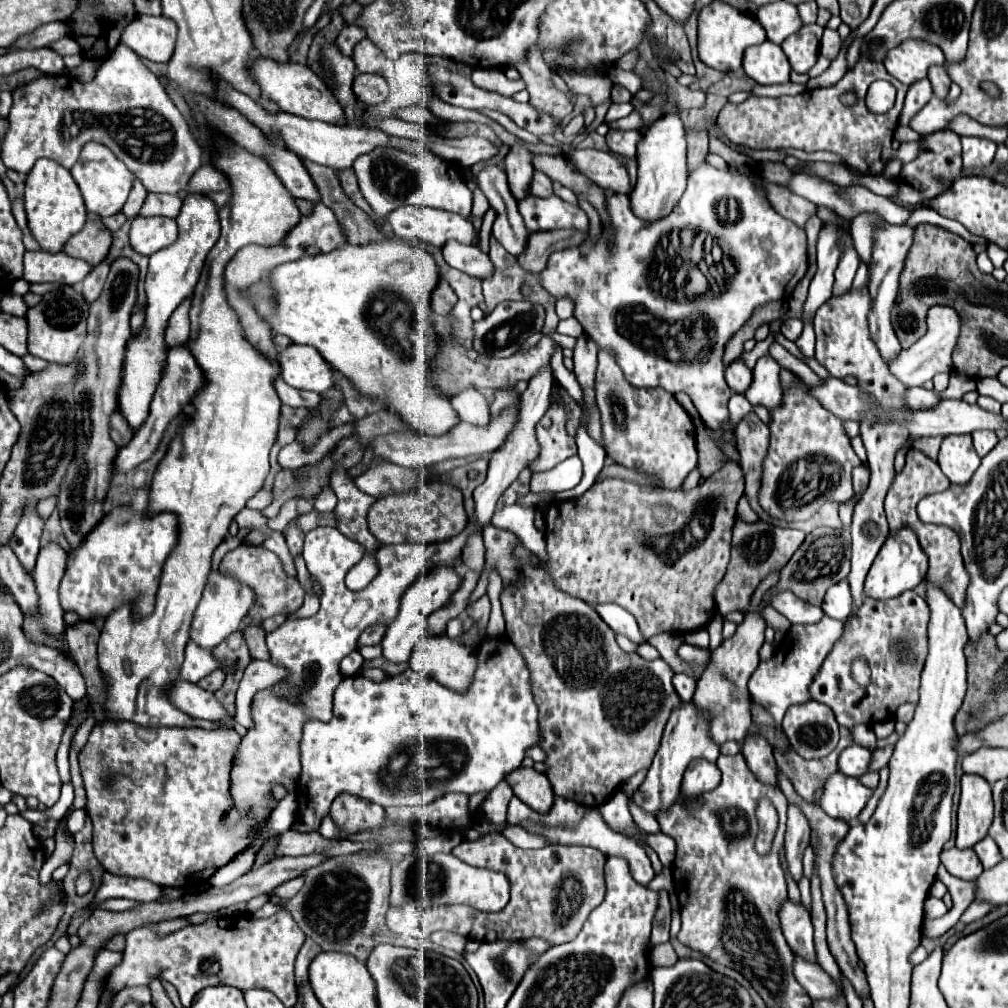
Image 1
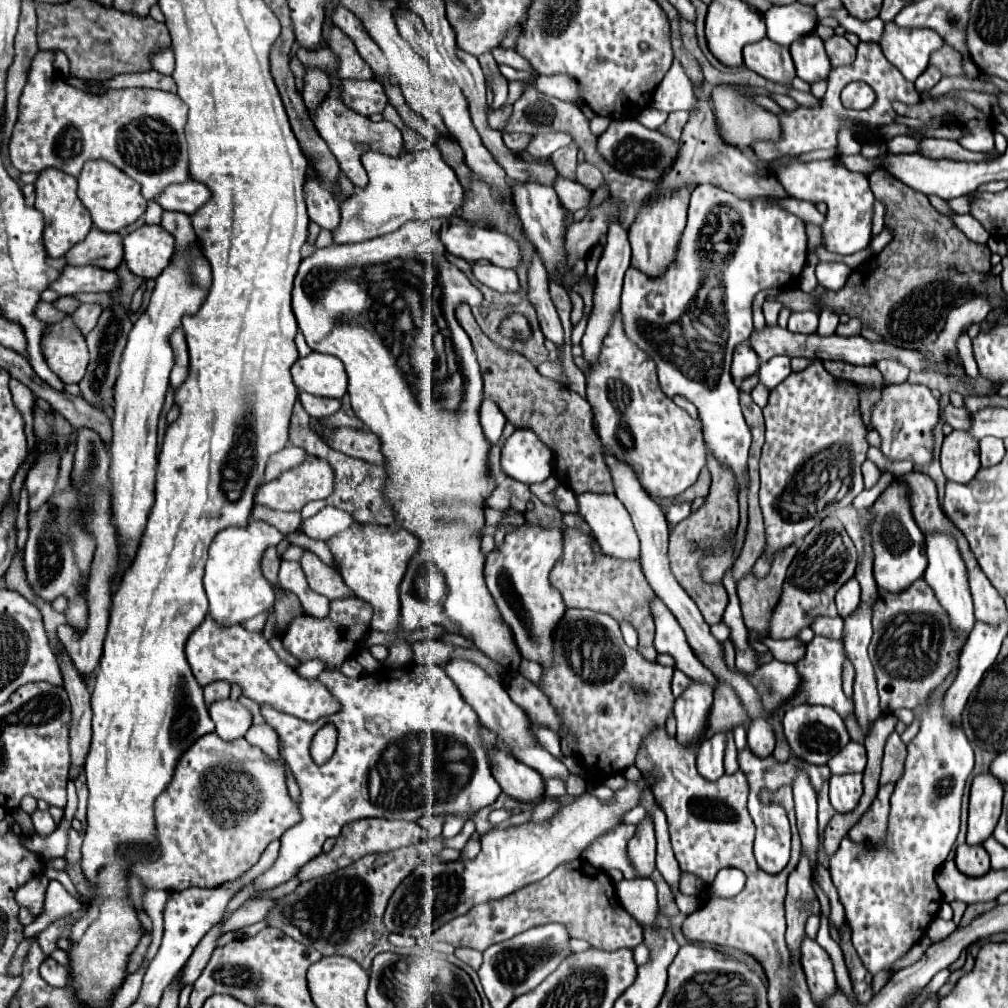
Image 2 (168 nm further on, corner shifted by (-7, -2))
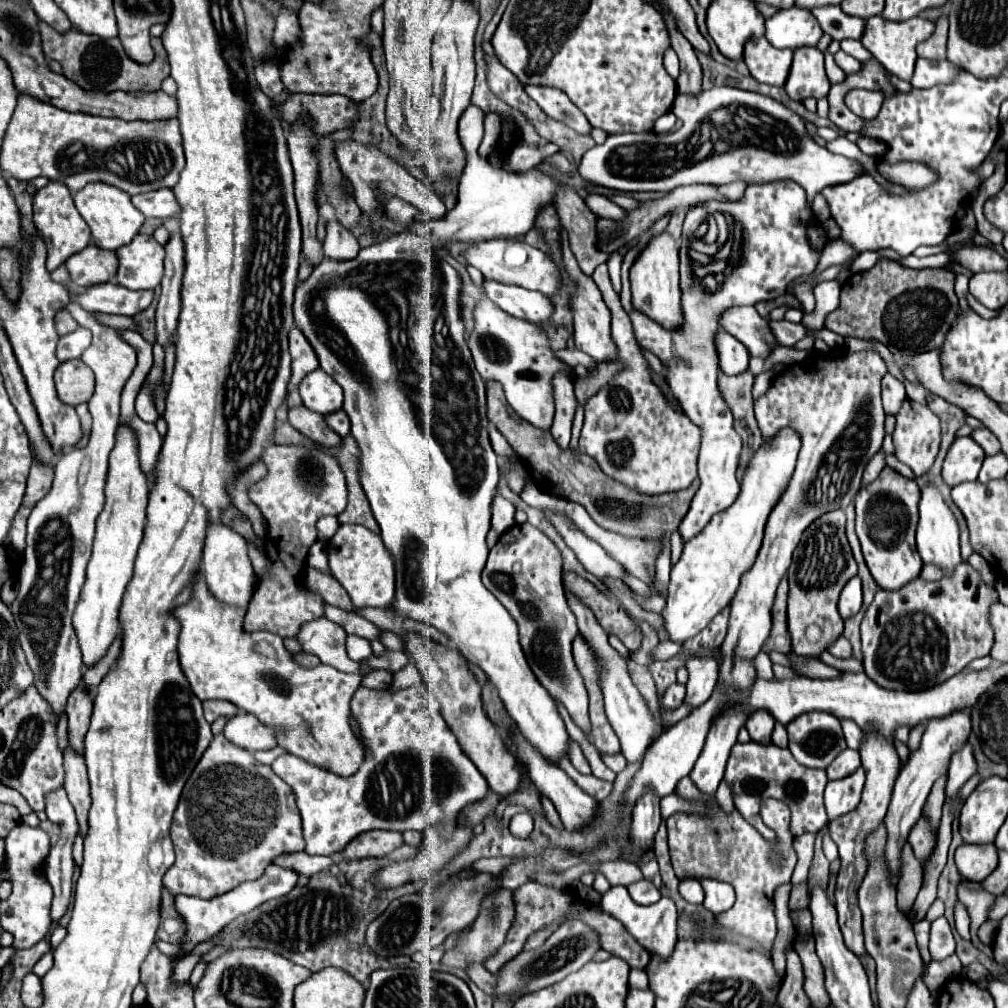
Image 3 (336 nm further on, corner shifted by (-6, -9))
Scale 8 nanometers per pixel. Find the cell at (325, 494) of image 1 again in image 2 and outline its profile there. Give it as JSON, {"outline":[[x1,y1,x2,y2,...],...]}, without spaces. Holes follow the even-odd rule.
{"outline":[[324,507,318,515,314,515,312,519,304,519,302,521,302,531,310,537,310,539,320,539,320,541,328,541,332,535,336,535,338,531,350,527,354,521,350,519,350,515,346,515,346,511,338,511,334,507]]}

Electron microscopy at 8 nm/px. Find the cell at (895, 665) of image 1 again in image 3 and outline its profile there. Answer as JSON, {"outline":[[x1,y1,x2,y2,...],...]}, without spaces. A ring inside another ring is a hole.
{"outline":[[967,562,961,564,961,570,957,570,957,578,953,578,953,582,943,582,943,580,925,582,917,578,909,586,903,586,901,590,895,590,895,592,879,590,861,622,864,672,871,680,887,690,913,692,913,690,929,688,929,682,931,686,937,686,949,680,951,676,959,674,973,658,981,658,989,654,993,646,993,630,989,626,987,612,991,602,995,600,999,600,997,592,985,586,979,574],[877,658,883,658,881,671,877,667]]}

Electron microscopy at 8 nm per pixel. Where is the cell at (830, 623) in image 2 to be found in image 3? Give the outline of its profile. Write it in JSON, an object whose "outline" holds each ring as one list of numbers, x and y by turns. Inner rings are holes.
{"outline":[[839,636,835,642,827,646,827,652,831,652,837,658,851,658,851,644,845,636]]}

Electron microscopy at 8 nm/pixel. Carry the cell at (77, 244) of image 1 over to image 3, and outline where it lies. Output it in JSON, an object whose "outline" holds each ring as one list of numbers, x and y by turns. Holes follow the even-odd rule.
{"outline":[[89,244,81,252,73,254,65,262,71,278,79,286,89,286,89,284,103,284,111,282,117,274,119,260,115,252,103,250,95,244]]}

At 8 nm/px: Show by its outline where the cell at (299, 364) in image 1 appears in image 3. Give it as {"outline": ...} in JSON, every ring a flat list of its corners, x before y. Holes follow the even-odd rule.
{"outline":[[321,368,309,372,301,380,299,394,303,398,303,406,319,414,329,414,343,406,343,388]]}

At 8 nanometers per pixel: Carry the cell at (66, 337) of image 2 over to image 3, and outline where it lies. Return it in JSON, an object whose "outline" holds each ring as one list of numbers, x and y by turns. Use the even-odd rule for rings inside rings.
{"outline":[[75,358,59,364,59,368,55,370,55,386,57,396,61,400,65,400,71,406,77,406,81,402,89,402,89,398,93,396,95,378,89,366]]}

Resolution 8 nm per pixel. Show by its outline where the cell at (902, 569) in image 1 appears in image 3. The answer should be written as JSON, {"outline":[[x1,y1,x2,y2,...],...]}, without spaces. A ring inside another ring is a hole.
{"outline":[[883,468,879,478,861,488,855,498,857,536,861,540,865,562,883,590,901,590,921,574,923,562,915,548,915,528,919,520,917,504,921,492,915,480,901,476,891,468]]}

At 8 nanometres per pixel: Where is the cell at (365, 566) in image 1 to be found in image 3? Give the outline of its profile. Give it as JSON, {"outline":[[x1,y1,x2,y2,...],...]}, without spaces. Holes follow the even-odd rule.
{"outline":[[341,524,327,544,329,570,347,590,353,606,389,608,395,600,395,566,389,548,379,534,359,524]]}

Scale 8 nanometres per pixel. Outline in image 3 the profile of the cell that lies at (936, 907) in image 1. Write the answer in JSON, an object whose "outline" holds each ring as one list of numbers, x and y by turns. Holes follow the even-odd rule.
{"outline":[[945,916,937,918,937,920,931,924,929,952,931,952,931,958,935,958,935,960,947,958,947,956,951,956,951,954,955,952,955,940,953,940,951,926,949,926,949,922,947,922]]}

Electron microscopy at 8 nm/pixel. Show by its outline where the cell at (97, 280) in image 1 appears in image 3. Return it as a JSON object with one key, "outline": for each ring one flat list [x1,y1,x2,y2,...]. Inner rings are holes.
{"outline":[[77,328,73,334,65,334,61,336,59,344,57,344,57,358,63,360,71,360,71,358,79,358,83,354,85,348,89,348,91,342,91,334,85,328]]}

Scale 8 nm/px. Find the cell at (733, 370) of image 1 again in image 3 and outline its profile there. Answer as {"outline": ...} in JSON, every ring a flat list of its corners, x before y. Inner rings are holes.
{"outline":[[725,330,717,332,717,350,719,350,719,366,725,374,737,376,749,368,749,352]]}

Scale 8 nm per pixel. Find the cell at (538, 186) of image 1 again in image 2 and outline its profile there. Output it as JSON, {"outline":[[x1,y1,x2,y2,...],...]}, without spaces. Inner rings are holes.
{"outline":[[558,177,556,179,556,185,554,185,562,205,568,209,568,211,578,211,578,209,588,209,590,203,592,203,592,195,594,191,586,189,584,185,580,185,578,181,568,181,564,177]]}

